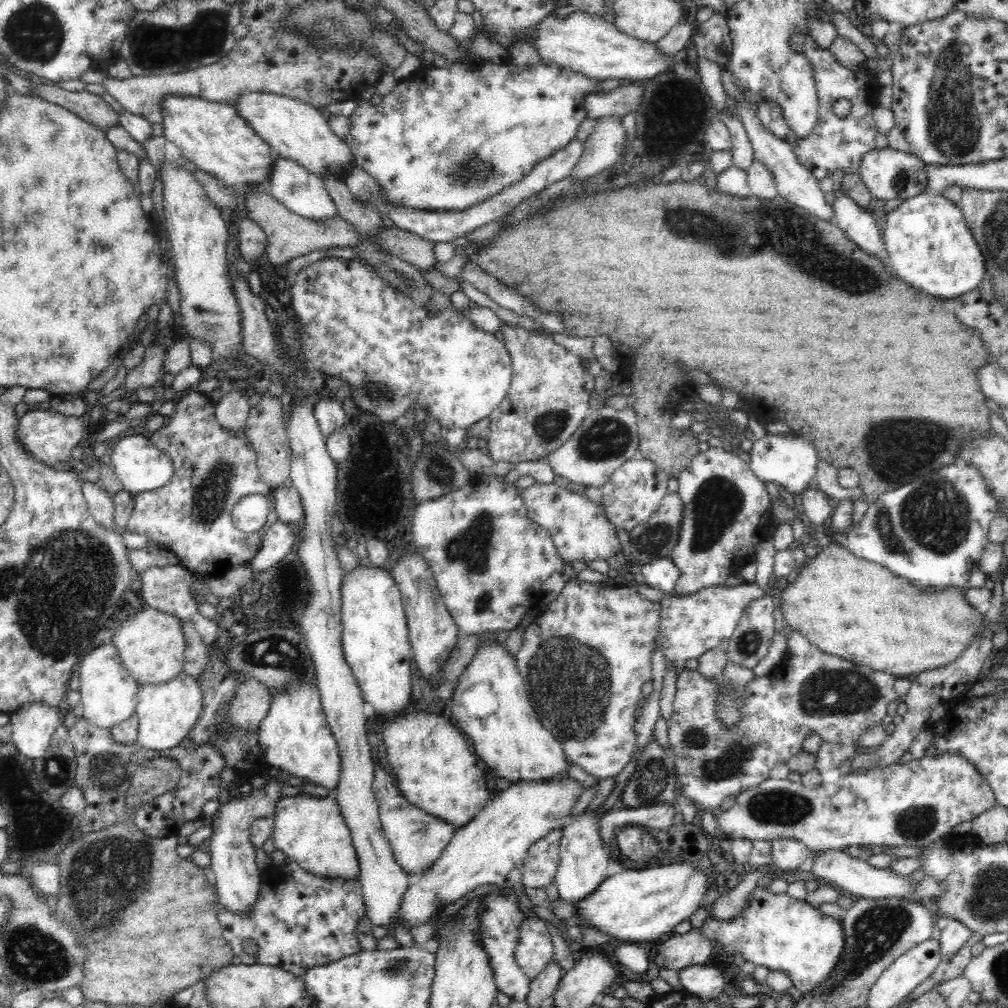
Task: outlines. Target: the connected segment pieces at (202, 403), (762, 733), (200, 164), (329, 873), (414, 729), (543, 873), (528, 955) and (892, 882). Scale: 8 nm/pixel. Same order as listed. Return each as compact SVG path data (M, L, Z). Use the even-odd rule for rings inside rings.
M198 390L189 392L178 402L176 412L173 413L168 426L150 436L153 446L170 457L174 469L172 478L156 490L133 495L134 508L125 529L132 535L144 535L156 545L165 547L176 562L182 563L182 567L199 578L215 578L224 573L228 566L248 565L257 555L263 536L273 525L270 518L268 528L262 527L258 532L245 533L236 529L231 512L240 498L256 493L265 496L269 500L269 506L275 506L272 488L262 480L256 466L255 451L244 433L240 431L237 435L232 435L218 425L215 403L208 394Z
M798 631L789 632L787 637L787 663L778 667L772 675L756 677L744 689L734 691L732 687L724 687L718 678L706 678L699 671L690 672L686 669L678 676L676 700L673 702L674 715L668 726L668 736L673 748L675 776L684 785L684 796L696 806L712 810L718 808L726 798L738 798L746 790L760 786L769 780L774 766L786 764L789 758L802 752L804 740L813 733L824 743L853 747L859 746L864 732L880 724L883 724L887 735L884 740L894 734L895 726L884 723L888 716L888 705L897 697L892 674L873 672L866 666L856 666L838 656L822 654L816 646L810 646L810 642ZM719 700L724 701L724 705L726 701L734 701L737 705L741 718L732 727L716 717L720 712Z
M172 94L160 102L160 109L164 140L180 149L183 160L194 162L197 169L241 192L249 185L268 184L274 155L232 105L210 102L199 96Z
M299 793L281 798L273 812L271 839L276 849L312 874L340 880L359 878L358 859L351 832L343 820L335 796L322 798Z
M426 709L416 714L409 711L386 720L382 724L380 739L385 746L390 772L398 780L403 797L425 813L441 818L461 829L491 800L482 774L483 766L453 722L448 722L436 713L431 714Z
M562 829L553 830L550 834L537 840L530 846L522 862L522 886L526 888L544 888L555 882L559 864L559 840Z
M529 916L520 928L520 937L515 948L515 959L524 975L536 978L552 961L552 941L537 916Z
M844 850L817 851L811 872L822 880L828 880L837 888L850 892L855 899L907 898L910 890L915 886L914 882L908 881L906 877L896 875L890 869L872 868L868 863L864 863L863 857L854 859Z

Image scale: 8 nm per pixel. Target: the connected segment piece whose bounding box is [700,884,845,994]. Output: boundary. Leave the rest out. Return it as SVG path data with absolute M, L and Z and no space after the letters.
M762 884L748 893L736 917L724 920L711 915L704 922L700 928L702 935L720 945L726 955L734 957L738 954L755 966L785 971L803 994L830 974L844 948L845 935L840 919L824 915L818 907L805 900L796 900L787 892L774 894Z

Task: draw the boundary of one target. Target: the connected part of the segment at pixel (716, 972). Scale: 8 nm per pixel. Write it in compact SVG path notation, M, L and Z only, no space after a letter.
M708 964L688 966L675 972L687 994L700 998L719 996L726 985L723 971Z

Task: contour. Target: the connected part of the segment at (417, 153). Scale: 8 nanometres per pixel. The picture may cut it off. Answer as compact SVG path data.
M540 61L534 67L514 65L510 62L501 65L482 62L479 69L472 69L466 65L446 64L444 67L422 68L414 72L410 79L401 81L390 93L384 96L381 103L372 105L370 101L359 99L357 107L351 114L351 136L349 147L353 160L362 168L381 189L381 198L385 208L408 208L421 212L462 211L485 202L488 198L499 194L508 186L520 183L539 162L554 154L556 150L564 148L576 136L576 130L584 118L582 98L586 94L602 92L596 90L598 84L594 78L588 78L580 73L556 65L546 65Z

